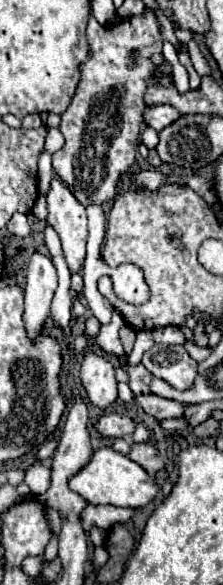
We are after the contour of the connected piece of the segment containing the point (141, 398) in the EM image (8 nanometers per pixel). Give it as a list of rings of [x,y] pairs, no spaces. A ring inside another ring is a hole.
[[[138,395],[136,401],[148,415],[152,415],[156,419],[176,419],[176,417],[182,417],[184,409],[186,409],[182,403],[162,399],[158,395]]]

